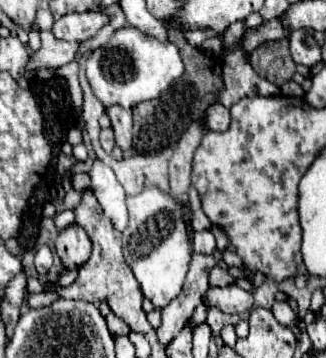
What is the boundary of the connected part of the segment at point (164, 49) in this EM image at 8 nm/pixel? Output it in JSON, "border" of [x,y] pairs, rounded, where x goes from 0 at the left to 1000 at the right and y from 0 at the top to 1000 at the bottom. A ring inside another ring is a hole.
{"border":[[[377,75],[267,159],[267,226],[285,265],[322,293],[408,304],[433,282],[482,277],[561,204],[549,137],[531,120],[494,120],[414,75]]]}

